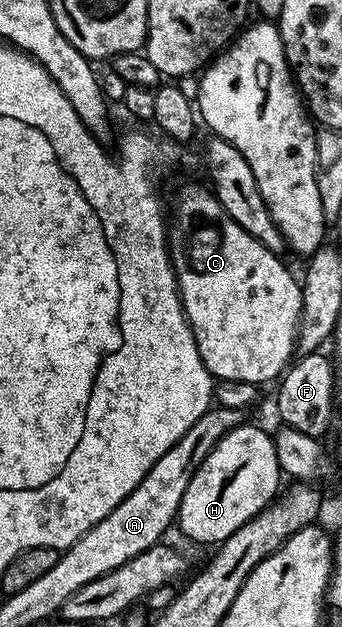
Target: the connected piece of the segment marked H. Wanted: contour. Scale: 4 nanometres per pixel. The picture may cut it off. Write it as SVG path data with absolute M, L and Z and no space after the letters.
M251 422L240 424L221 438L190 478L180 504L178 527L200 544L219 545L272 503L281 487L280 480L275 439Z

